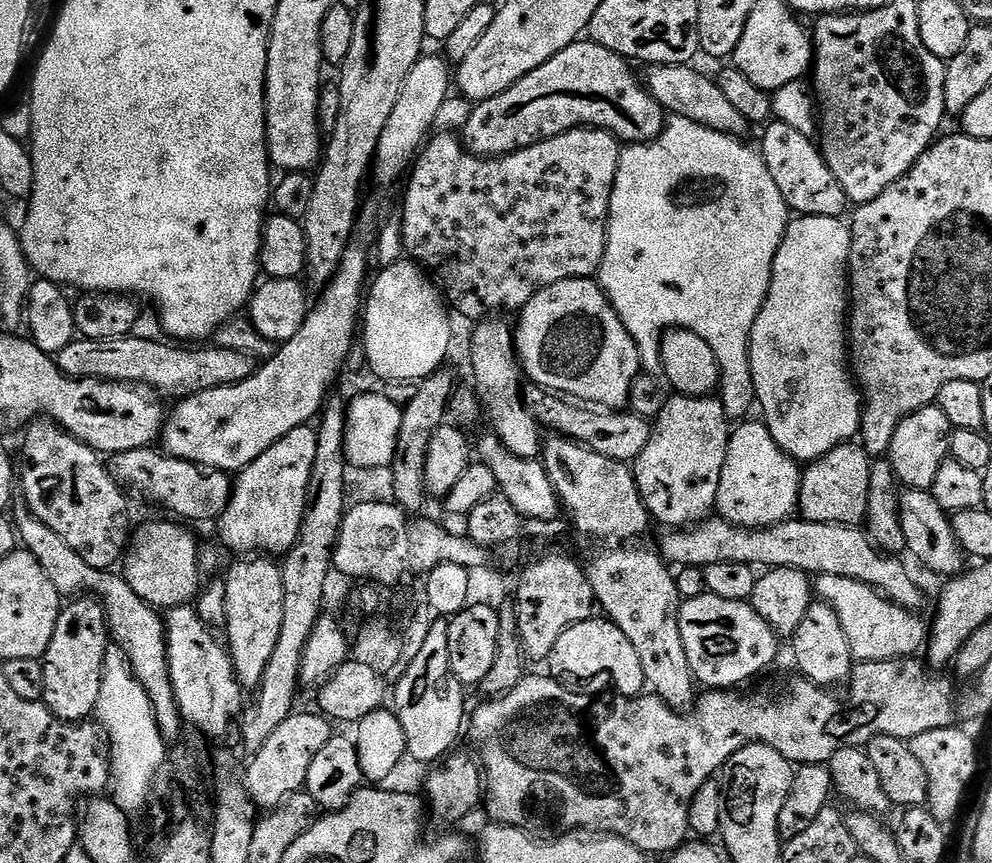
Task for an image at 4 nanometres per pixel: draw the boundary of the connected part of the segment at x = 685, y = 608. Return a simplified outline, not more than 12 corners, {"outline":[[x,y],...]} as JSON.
{"outline":[[747,600],[679,605],[686,662],[705,689],[739,689],[776,660]]}

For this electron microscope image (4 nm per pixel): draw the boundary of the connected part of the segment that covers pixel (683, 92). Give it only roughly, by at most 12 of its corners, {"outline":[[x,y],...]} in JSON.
{"outline":[[686,64],[647,69],[665,113],[707,128],[750,128],[711,75]]}

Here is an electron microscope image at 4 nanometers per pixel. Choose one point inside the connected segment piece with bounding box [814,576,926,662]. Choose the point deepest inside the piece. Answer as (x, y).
(877, 629)

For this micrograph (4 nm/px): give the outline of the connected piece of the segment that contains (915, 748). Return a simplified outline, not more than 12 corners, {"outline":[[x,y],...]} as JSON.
{"outline":[[963,727],[910,741],[939,822],[960,812],[976,776],[976,744]]}

